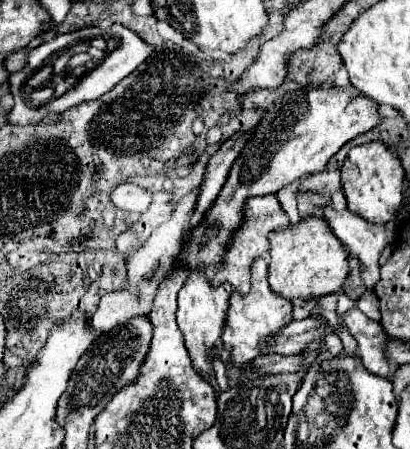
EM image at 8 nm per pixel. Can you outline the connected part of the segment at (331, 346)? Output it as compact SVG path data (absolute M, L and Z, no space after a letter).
M331 334L325 338L326 350L333 356L338 356L343 352L343 344L336 334Z

